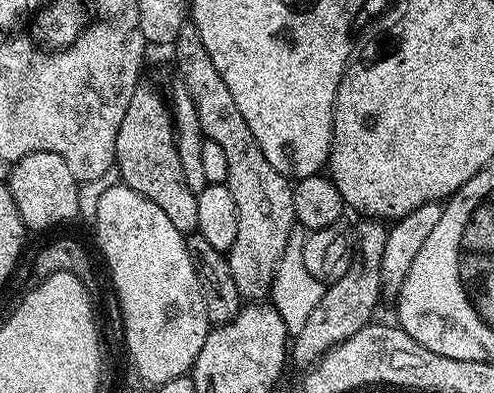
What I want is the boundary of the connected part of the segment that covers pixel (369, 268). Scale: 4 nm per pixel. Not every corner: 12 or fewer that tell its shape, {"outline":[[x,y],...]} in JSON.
{"outline":[[362,218],[353,260],[301,332],[301,369],[369,326],[383,299],[389,233]]}

